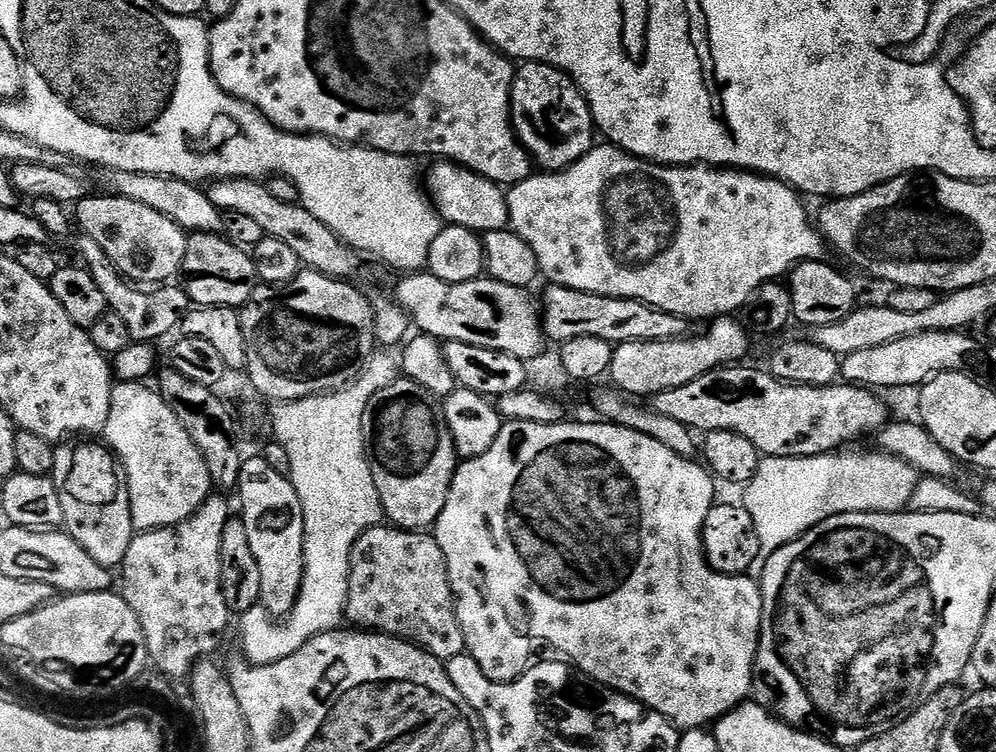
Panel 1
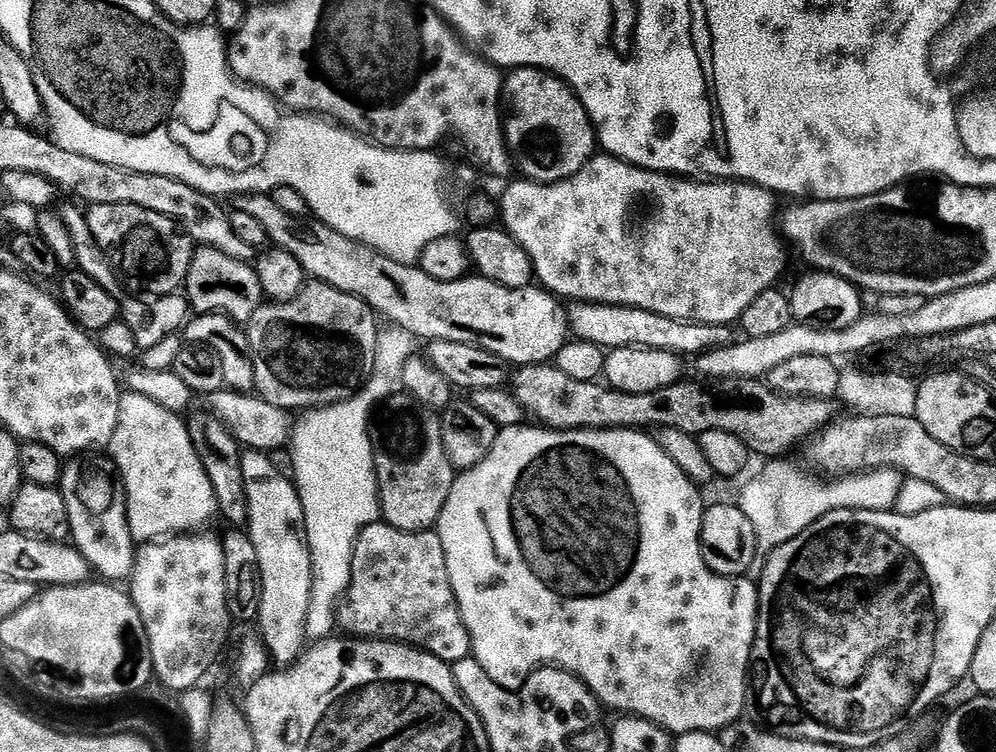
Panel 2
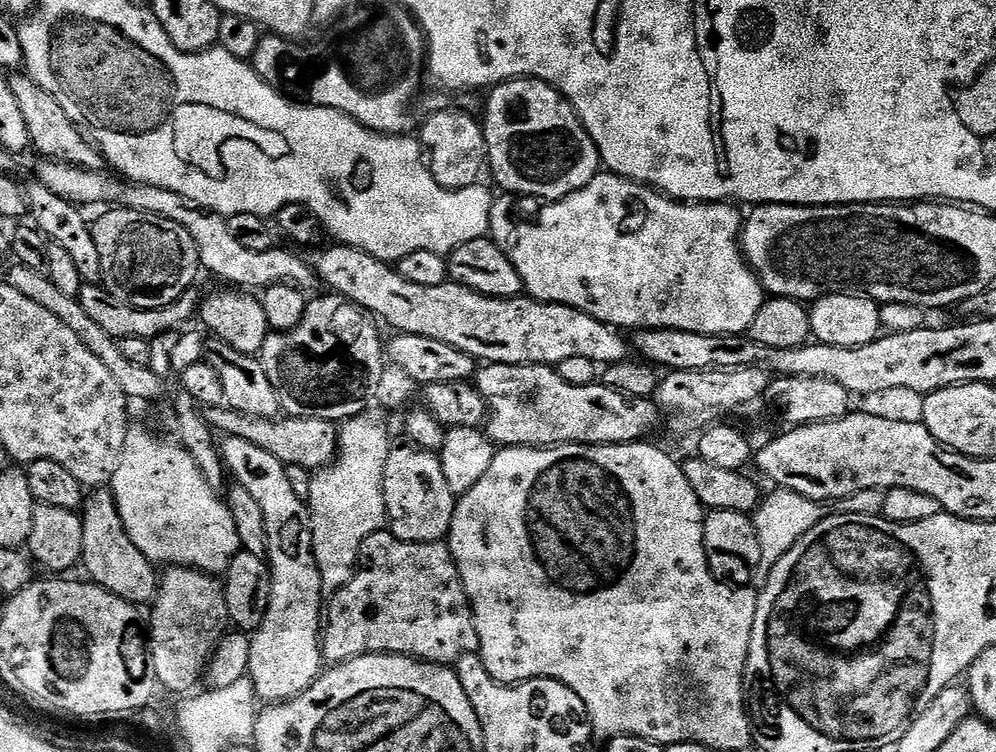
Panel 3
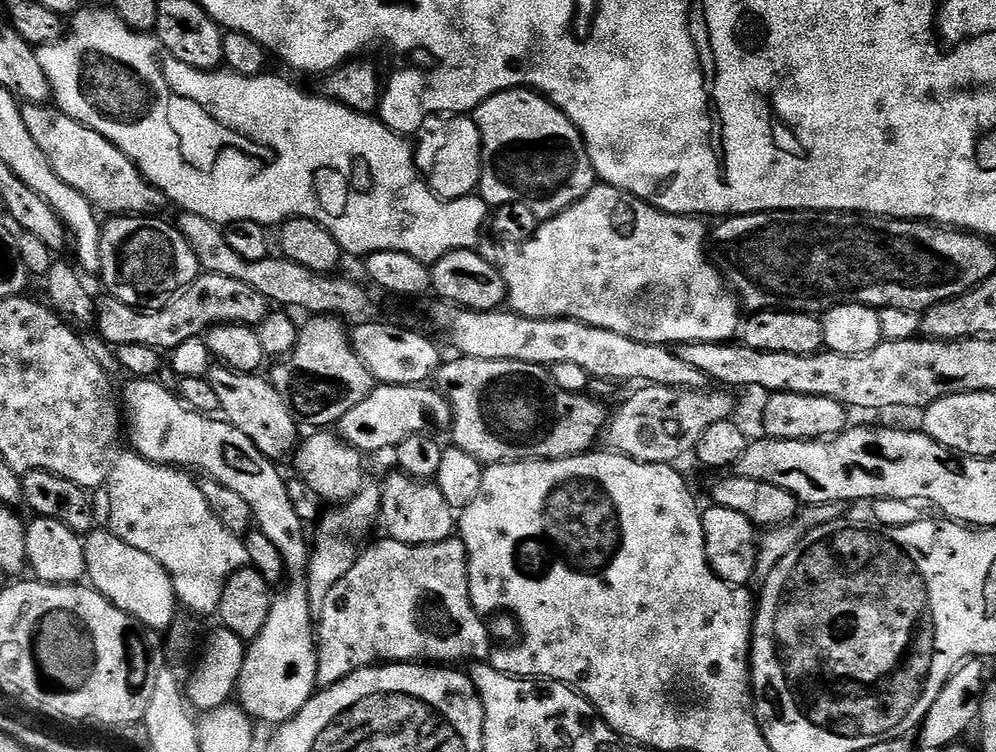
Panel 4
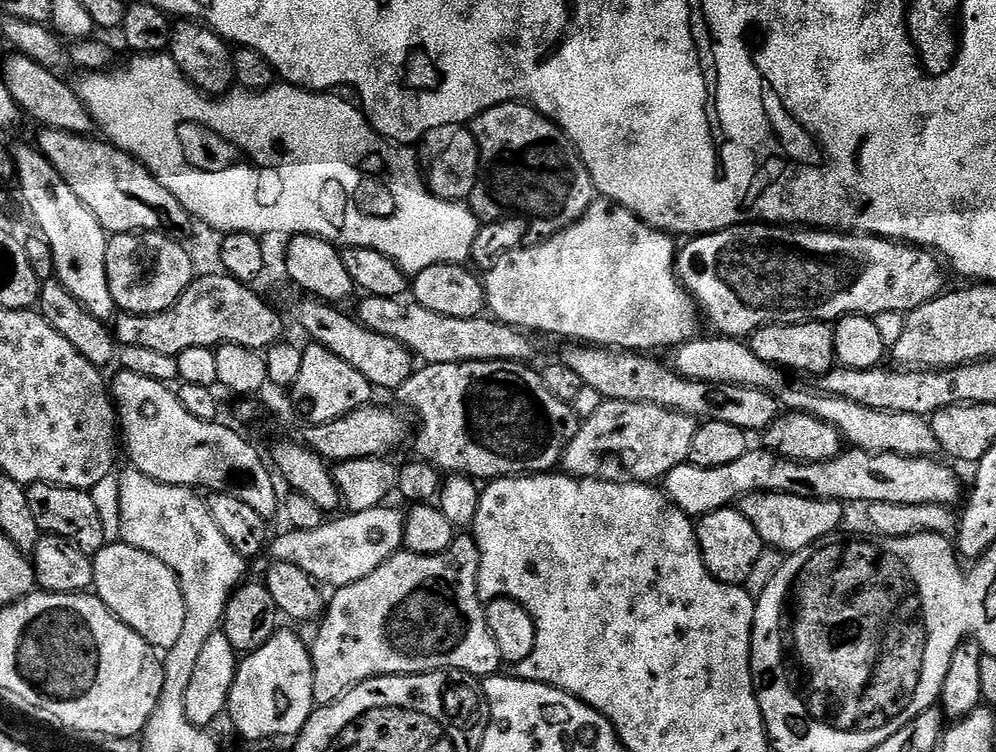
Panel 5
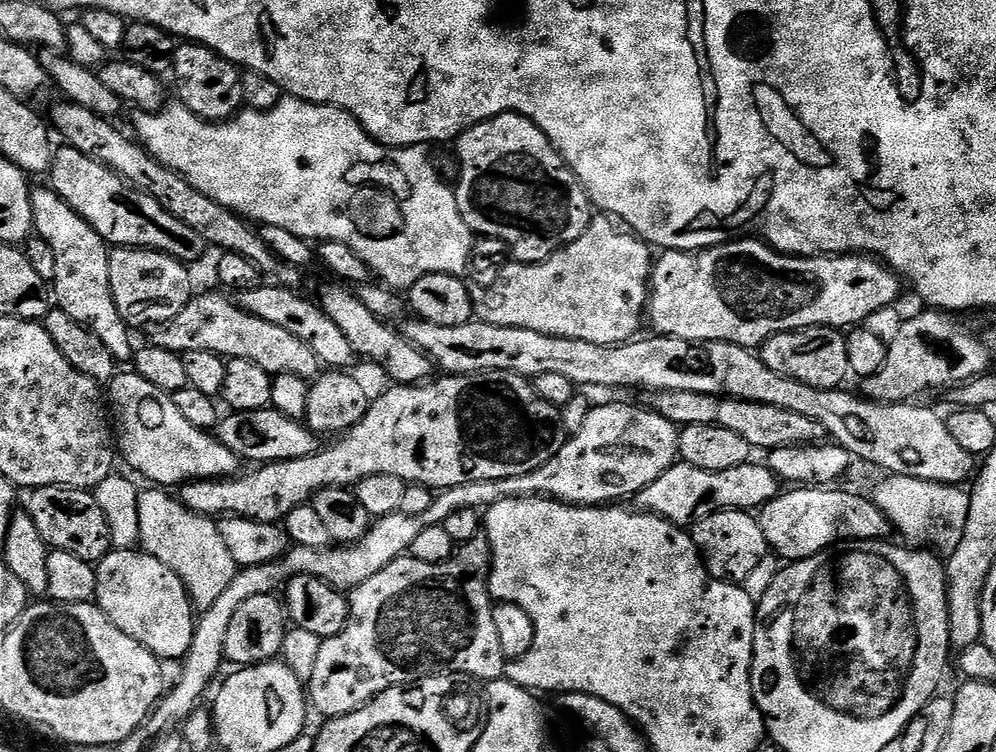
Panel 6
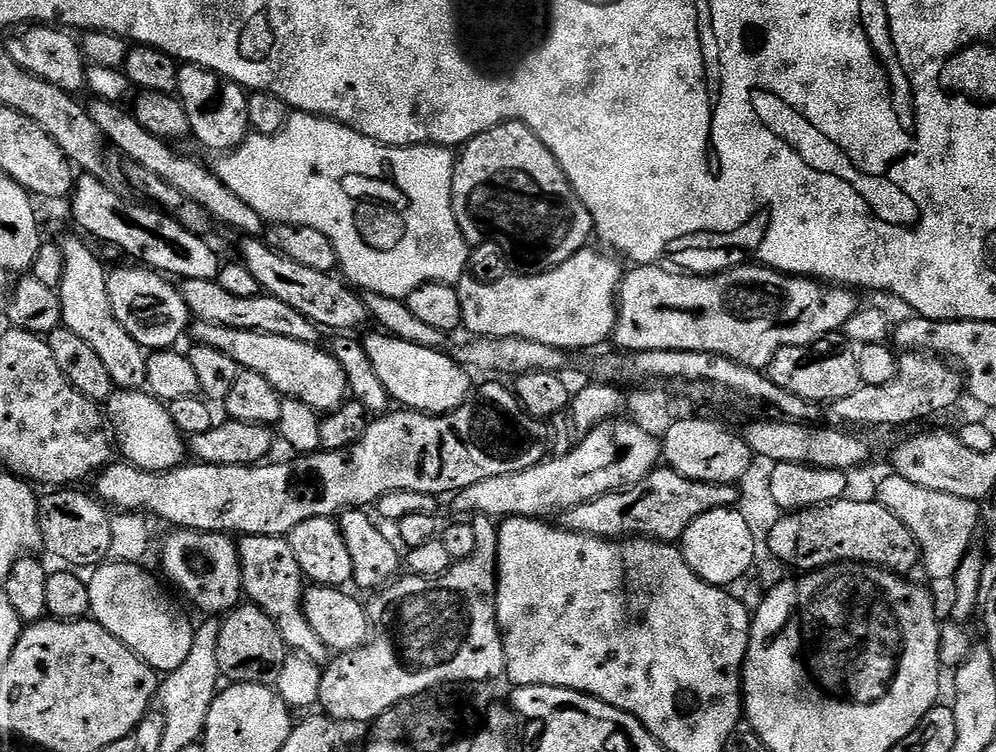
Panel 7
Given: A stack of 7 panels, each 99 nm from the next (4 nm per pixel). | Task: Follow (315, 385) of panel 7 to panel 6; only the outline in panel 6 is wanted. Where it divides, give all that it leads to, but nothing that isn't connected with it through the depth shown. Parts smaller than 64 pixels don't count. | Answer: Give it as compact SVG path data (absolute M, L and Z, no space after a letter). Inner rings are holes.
M220 292L193 295L182 314L151 329L150 343L162 350L181 354L210 350L225 358L254 362L254 366L262 366L262 370L266 370L274 378L282 374L298 374L304 380L312 382L321 375L320 359L316 357L314 350L310 350L310 346L306 346L306 342L294 338L294 334L289 334L287 330L270 326L270 322L262 322L262 318L240 307L231 295Z

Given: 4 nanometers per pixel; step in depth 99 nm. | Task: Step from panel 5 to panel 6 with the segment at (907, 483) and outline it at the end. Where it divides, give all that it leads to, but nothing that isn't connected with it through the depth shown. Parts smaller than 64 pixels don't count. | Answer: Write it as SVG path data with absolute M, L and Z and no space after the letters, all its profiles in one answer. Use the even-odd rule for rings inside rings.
M677 462L666 470L650 486L636 493L634 504L641 512L651 512L661 516L672 524L685 530L691 529L697 520L715 512L742 512L759 510L769 504L782 491L781 481L769 470L768 465L734 466L731 470L698 470L698 466L690 466Z

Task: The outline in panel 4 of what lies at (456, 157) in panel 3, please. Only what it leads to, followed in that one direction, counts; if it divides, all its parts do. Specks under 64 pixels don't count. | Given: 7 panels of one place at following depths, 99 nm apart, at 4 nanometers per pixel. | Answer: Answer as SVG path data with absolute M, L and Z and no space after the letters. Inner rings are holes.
M466 114L432 116L416 133L414 151L416 166L425 183L440 199L457 200L471 195L479 187L483 148L481 132L473 117Z

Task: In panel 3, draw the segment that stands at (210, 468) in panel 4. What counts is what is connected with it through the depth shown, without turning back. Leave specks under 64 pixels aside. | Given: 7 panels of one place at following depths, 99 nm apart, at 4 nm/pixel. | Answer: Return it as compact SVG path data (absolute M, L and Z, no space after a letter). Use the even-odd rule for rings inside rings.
M224 436L218 444L218 455L224 462L229 477L232 476L237 485L246 490L246 494L254 497L258 507L262 509L262 518L266 520L266 542L268 550L266 563L271 575L268 609L260 627L251 633L250 658L248 659L247 677L252 680L257 697L268 704L279 704L285 700L293 700L298 694L306 691L322 671L322 653L320 638L322 632L322 587L320 571L316 565L316 555L312 553L312 533L306 519L305 501L295 497L294 490L286 478L284 463L274 454L266 454L254 442L246 442L242 438Z

